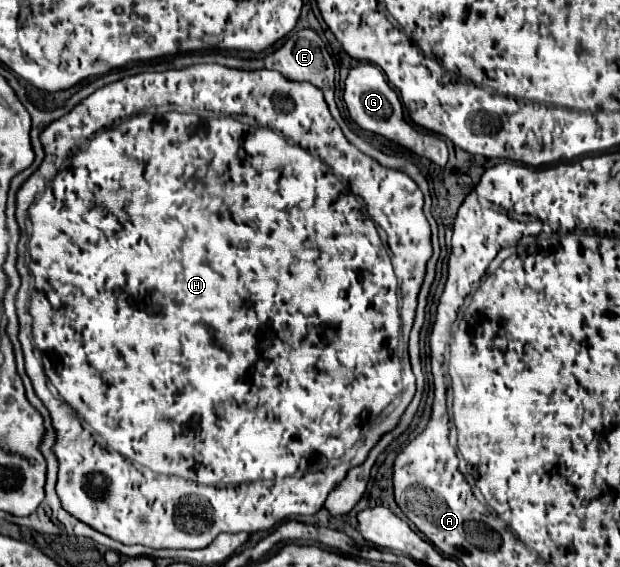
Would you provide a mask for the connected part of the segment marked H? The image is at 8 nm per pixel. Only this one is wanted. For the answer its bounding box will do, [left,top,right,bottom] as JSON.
[16,64,432,550]

